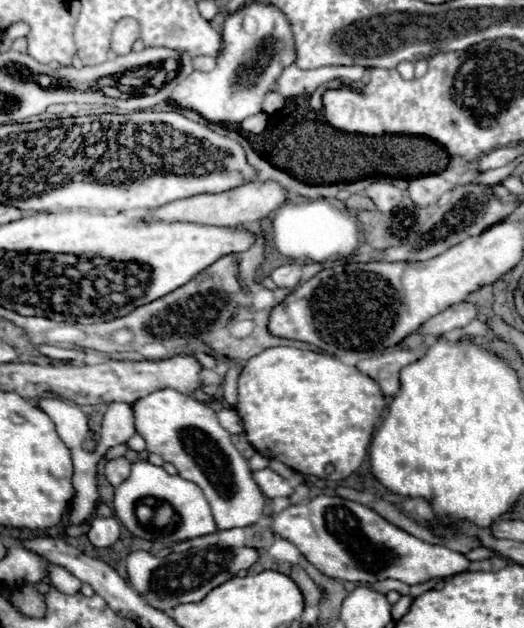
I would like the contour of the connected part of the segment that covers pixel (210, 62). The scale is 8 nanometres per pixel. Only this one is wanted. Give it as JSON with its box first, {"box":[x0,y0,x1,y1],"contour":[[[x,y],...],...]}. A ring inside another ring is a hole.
{"box":[192,56,216,72],"contour":[[[198,56],[198,58],[192,60],[192,64],[194,64],[196,70],[208,72],[208,70],[214,70],[216,68],[216,58],[214,56]]]}

